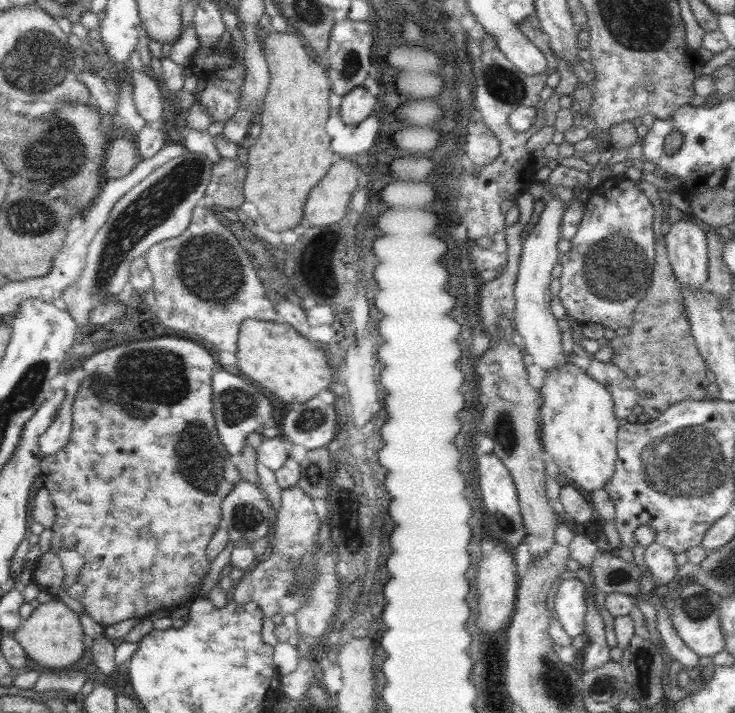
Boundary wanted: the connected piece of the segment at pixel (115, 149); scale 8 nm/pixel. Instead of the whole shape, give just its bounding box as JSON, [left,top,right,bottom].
[102,134,141,179]

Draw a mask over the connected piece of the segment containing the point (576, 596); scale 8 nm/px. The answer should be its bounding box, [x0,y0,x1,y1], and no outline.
[554,577,586,639]

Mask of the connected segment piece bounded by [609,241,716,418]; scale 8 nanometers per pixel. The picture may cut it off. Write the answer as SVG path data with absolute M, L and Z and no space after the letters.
M657 241L654 245L656 258L653 264L652 284L646 296L635 309L634 322L630 327L630 333L625 337L616 336L610 340L609 345L613 349L614 356L611 362L622 369L626 376L633 380L639 392L638 404L642 406L643 412L648 412L651 418L664 412L670 405L682 399L715 400L712 394L708 393L710 381L706 378L707 364L704 357L697 349L696 341L691 333L690 321L686 315L686 306L681 291L681 285L670 266L666 245L662 241Z

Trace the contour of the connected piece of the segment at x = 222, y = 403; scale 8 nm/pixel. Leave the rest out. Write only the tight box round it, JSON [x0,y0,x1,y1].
[212,367,273,458]

